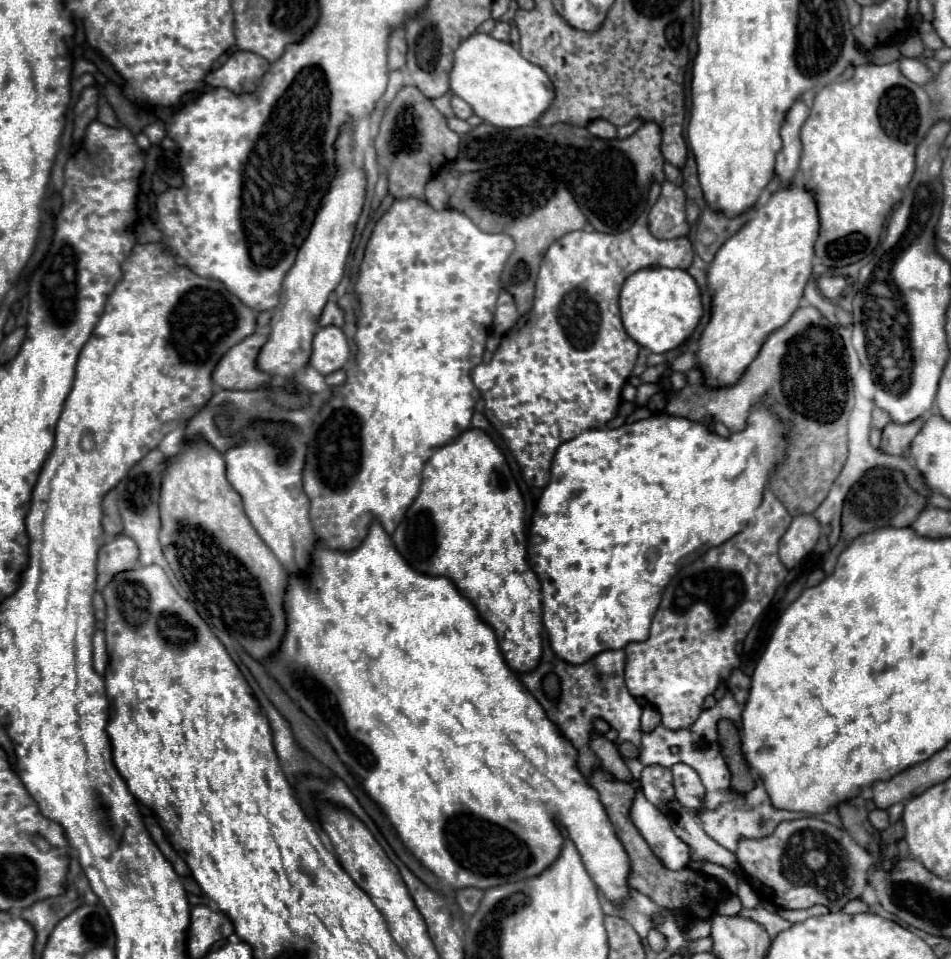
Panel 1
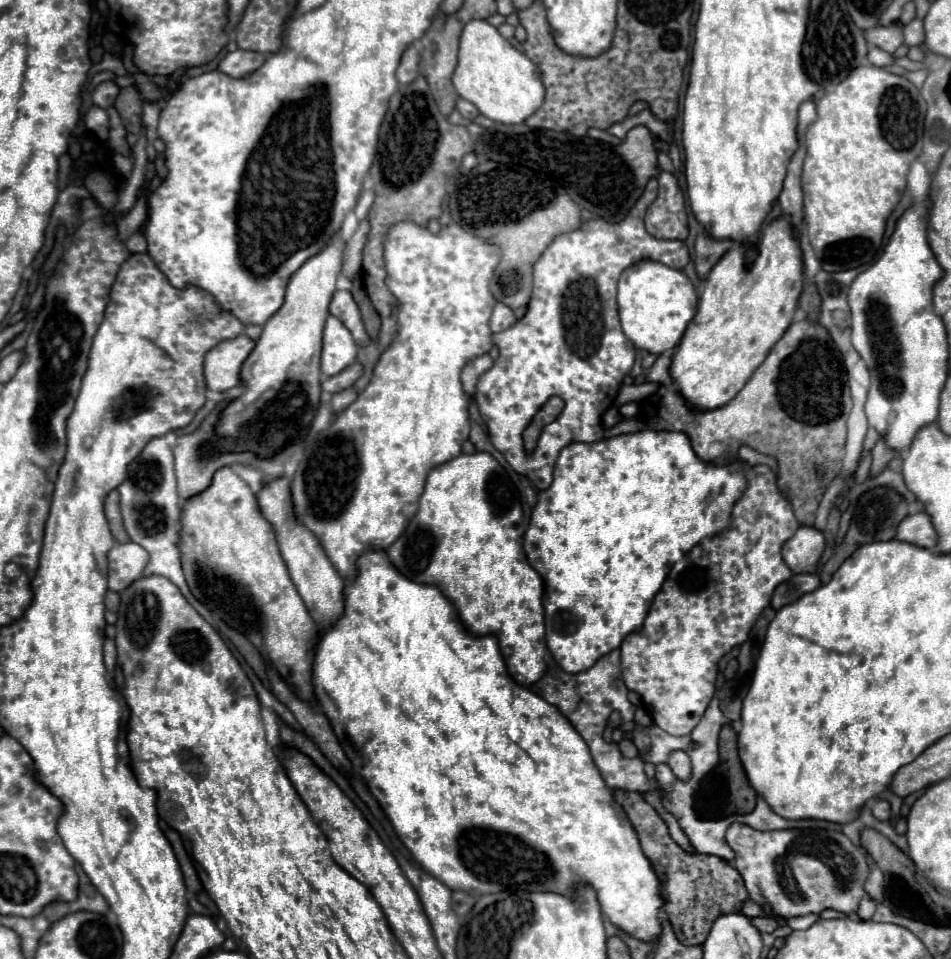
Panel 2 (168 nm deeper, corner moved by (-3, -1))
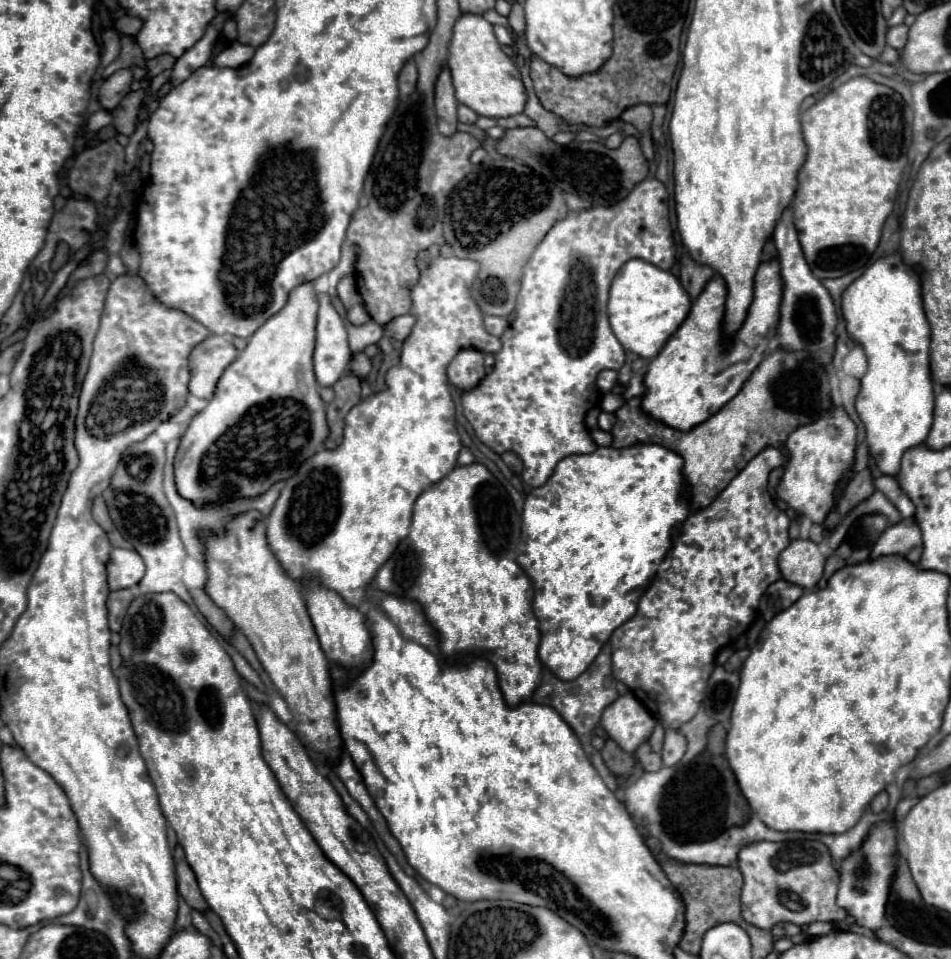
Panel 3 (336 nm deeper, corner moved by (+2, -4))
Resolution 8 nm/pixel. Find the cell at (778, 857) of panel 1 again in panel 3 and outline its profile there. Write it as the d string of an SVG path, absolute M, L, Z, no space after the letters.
M821 841L749 843L741 847L737 867L743 873L741 915L759 929L771 929L775 923L783 921L809 925L813 921L843 921L849 917L849 913L837 905L839 871L833 867L829 847Z

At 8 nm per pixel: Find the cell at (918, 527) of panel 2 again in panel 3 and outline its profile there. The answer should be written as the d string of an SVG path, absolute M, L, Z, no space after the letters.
M903 519L883 531L871 551L871 557L875 559L887 553L903 553L903 557L911 557L911 561L919 563L923 553L923 539L915 519Z

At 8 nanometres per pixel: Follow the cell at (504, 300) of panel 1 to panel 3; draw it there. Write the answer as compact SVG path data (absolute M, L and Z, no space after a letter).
M485 315L485 329L491 335L501 335L509 327L509 321L505 317L495 317L495 315Z

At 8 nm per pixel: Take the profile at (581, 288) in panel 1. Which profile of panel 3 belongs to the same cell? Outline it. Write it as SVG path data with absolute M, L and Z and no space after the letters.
M657 179L641 181L619 205L595 207L581 213L569 211L565 219L551 227L525 265L515 319L501 335L503 347L495 353L493 371L473 391L461 395L463 415L479 441L499 455L515 451L525 465L523 479L531 487L541 487L563 457L593 453L597 449L585 427L587 411L597 407L603 397L595 379L601 371L619 371L625 363L625 349L613 335L607 317L609 287L621 265L635 257L665 271L675 265L675 241L667 219L667 191Z

